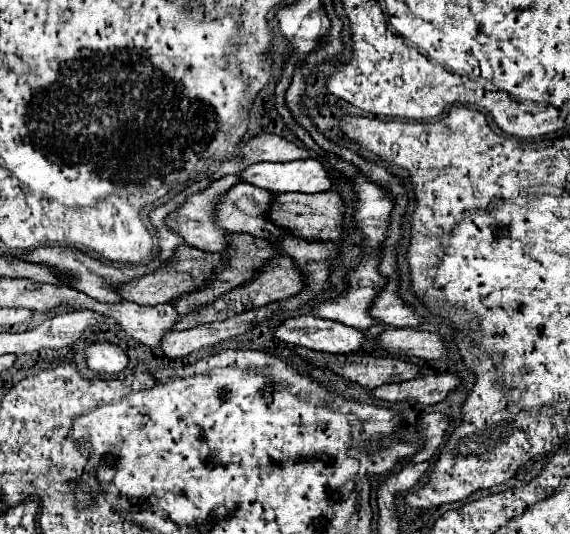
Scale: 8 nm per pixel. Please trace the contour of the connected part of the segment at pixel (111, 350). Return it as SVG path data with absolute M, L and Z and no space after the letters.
M92 343L86 349L88 367L96 373L120 373L128 365L126 353L110 343Z

